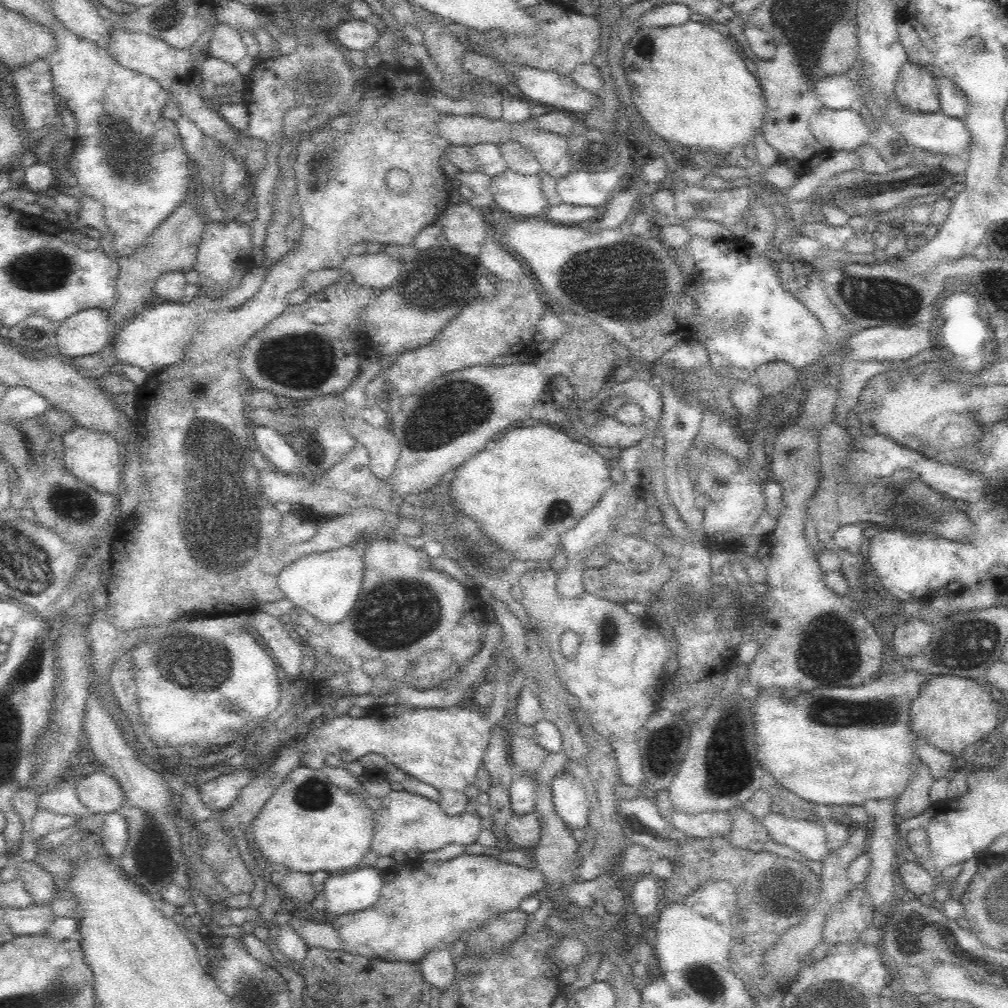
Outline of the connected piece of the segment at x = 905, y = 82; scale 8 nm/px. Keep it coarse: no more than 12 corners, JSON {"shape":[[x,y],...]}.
{"shape":[[906,60],[896,100],[916,112],[940,112],[938,72]]}

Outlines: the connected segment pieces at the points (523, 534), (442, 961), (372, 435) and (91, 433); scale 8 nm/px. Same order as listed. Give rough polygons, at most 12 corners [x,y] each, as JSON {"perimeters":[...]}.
{"perimeters":[[[514,428],[452,506],[512,558],[552,562],[612,488],[574,434]],[[434,950],[422,964],[424,982],[444,992],[456,978],[450,950]],[[364,418],[344,420],[352,438],[370,452],[370,468],[386,480],[402,454],[392,428]],[[74,424],[64,468],[90,488],[120,496],[124,456],[114,434]]]}

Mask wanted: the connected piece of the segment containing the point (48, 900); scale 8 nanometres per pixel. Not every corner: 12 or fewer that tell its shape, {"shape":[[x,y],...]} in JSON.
{"shape":[[22,862],[16,878],[34,904],[58,898],[52,874]]}

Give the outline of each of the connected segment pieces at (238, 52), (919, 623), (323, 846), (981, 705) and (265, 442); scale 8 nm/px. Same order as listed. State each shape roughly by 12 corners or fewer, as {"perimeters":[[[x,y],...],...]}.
{"perimeters":[[[220,24],[210,56],[236,66],[248,56],[248,36]],[[908,618],[892,646],[910,660],[930,646],[934,622]],[[302,764],[254,818],[290,872],[342,872],[372,848],[366,800]],[[934,676],[910,708],[930,746],[964,750],[998,730],[996,694]],[[270,426],[252,430],[254,450],[276,472],[300,472],[288,436]]]}

